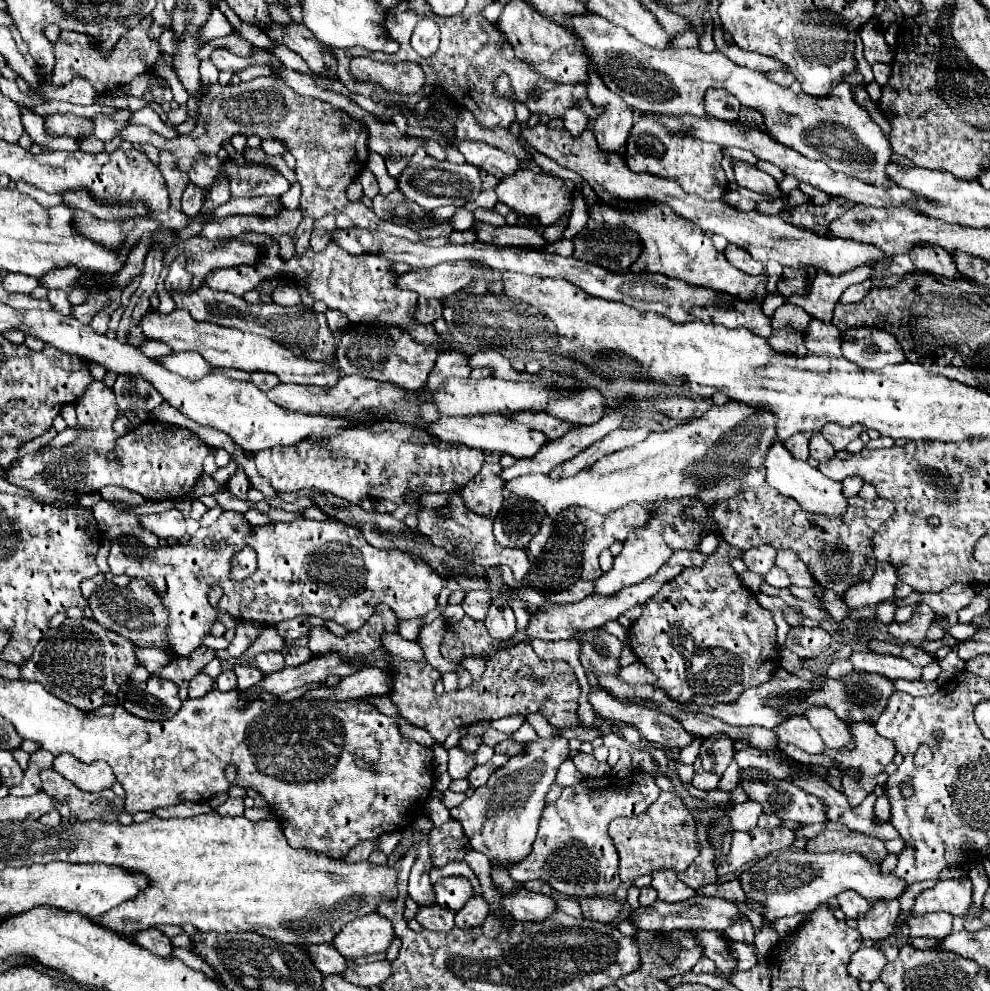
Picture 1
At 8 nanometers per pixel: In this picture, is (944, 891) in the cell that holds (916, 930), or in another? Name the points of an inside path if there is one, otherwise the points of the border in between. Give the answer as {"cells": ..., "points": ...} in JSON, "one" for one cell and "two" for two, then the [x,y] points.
{"cells":"two","points":[[912,913],[918,915],[925,915],[929,912],[939,911],[947,912],[948,915],[953,915],[954,917]]}

